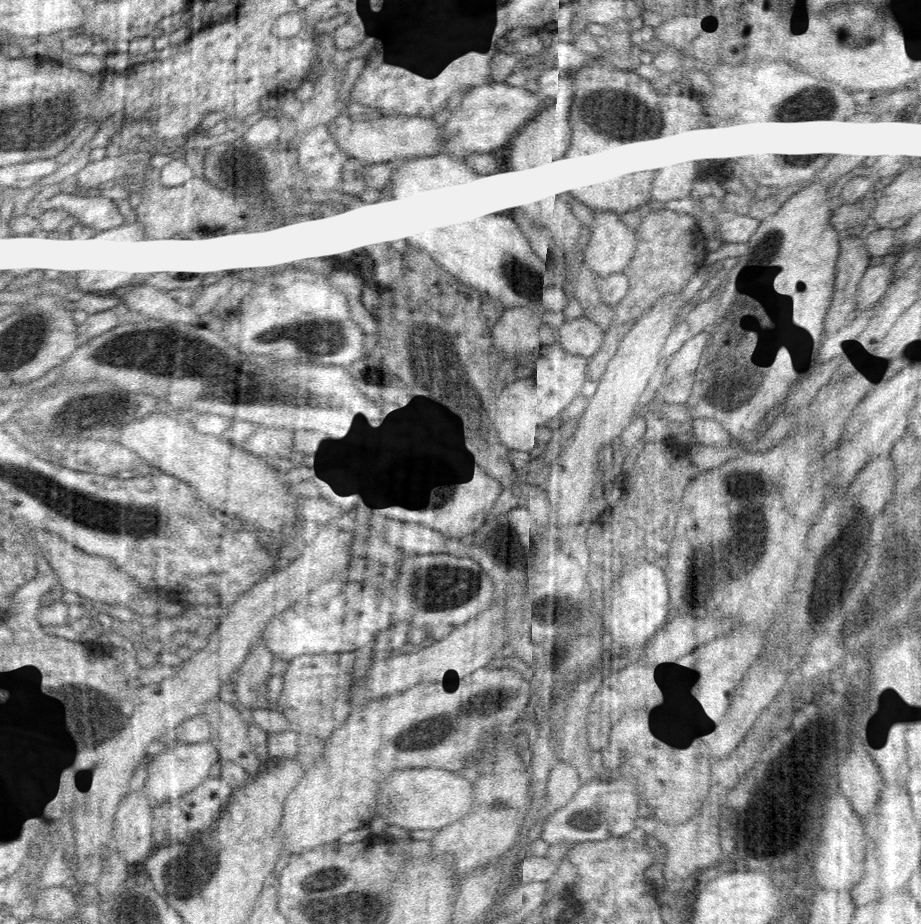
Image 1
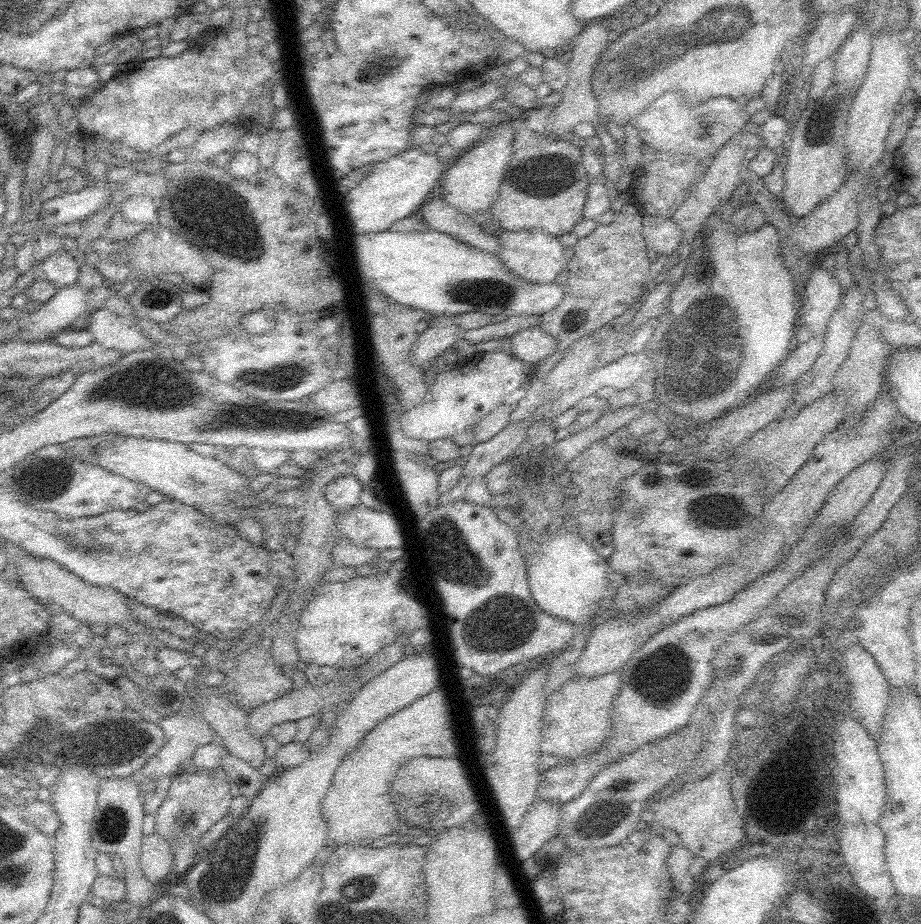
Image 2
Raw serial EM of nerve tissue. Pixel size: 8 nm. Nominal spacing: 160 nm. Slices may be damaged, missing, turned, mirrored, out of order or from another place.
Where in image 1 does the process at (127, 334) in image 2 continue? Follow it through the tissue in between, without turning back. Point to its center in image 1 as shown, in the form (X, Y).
(143, 299)

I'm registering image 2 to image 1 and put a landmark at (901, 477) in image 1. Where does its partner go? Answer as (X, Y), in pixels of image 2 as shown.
(905, 459)

